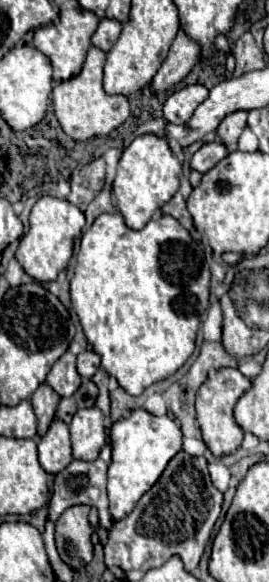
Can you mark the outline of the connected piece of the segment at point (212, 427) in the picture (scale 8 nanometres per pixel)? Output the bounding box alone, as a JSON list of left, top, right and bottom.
[196,368,250,456]

